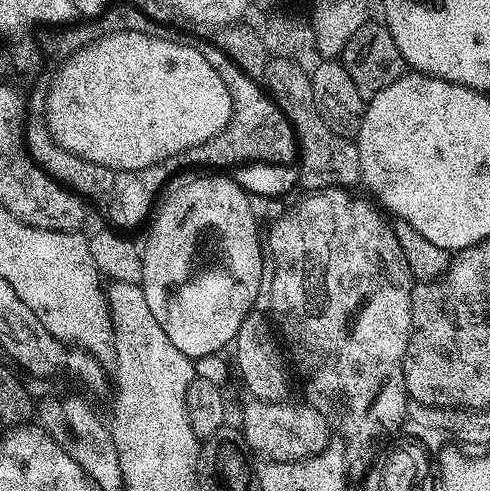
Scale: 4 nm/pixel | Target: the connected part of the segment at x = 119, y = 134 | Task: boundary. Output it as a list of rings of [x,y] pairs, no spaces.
[[[118,31],[78,49],[68,57],[68,67],[64,67],[63,73],[52,76],[47,84],[42,119],[43,113],[52,139],[61,147],[64,155],[77,155],[94,165],[106,165],[112,172],[117,173],[124,170],[145,169],[147,166],[165,160],[166,157],[202,145],[210,137],[222,133],[232,116],[232,102],[230,101],[230,89],[226,89],[226,83],[222,81],[222,77],[218,77],[218,69],[214,69],[214,65],[209,65],[206,57],[202,57],[202,53],[198,53],[198,49],[191,42],[189,44],[187,41],[175,43],[166,41],[162,37],[150,37],[146,33]]]

